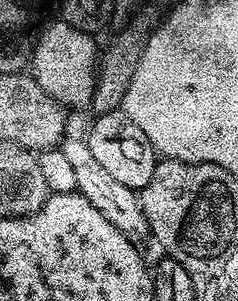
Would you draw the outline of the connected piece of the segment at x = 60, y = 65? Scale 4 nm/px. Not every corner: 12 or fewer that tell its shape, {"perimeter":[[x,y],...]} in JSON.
{"perimeter":[[54,21],[35,38],[29,73],[68,111],[90,107],[97,46]]}

